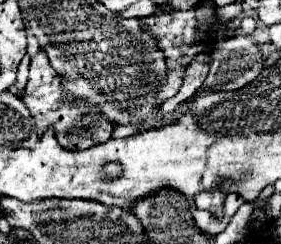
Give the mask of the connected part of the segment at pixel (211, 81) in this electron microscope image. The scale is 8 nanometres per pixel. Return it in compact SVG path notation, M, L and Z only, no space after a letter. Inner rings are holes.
M230 37L214 49L210 73L198 91L236 91L256 79L262 63L254 39Z

